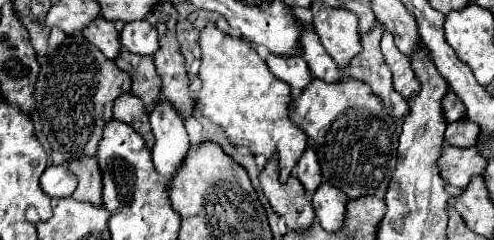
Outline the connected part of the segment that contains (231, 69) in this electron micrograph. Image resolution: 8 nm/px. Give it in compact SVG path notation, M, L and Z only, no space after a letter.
M208 24L202 30L200 48L202 48L202 66L200 66L202 88L198 92L198 100L204 106L202 116L218 124L234 146L244 146L254 156L262 154L270 158L278 154L280 182L288 182L292 168L300 160L296 166L296 176L310 194L316 192L316 186L322 184L322 174L314 150L308 148L308 136L304 134L304 130L296 128L296 124L292 124L290 120L290 104L292 104L290 86L272 76L272 72L268 70L268 66L252 48L250 42L220 32L216 24Z

